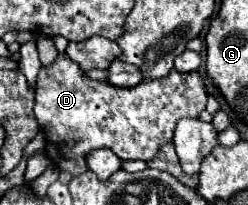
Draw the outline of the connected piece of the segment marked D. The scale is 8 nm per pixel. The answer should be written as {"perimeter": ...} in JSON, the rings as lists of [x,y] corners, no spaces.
{"perimeter":[[[59,54],[57,60],[55,60],[49,68],[43,68],[43,70],[39,72],[39,76],[37,76],[35,108],[33,108],[33,110],[35,110],[35,118],[37,118],[39,126],[41,126],[43,132],[45,132],[45,154],[49,156],[51,164],[53,164],[57,170],[61,170],[61,172],[69,172],[69,174],[73,174],[73,176],[79,176],[79,174],[83,174],[83,172],[89,170],[89,166],[87,166],[87,154],[93,152],[93,150],[97,150],[97,148],[111,148],[113,152],[117,152],[117,156],[119,156],[121,160],[149,160],[149,158],[153,158],[153,156],[159,152],[159,148],[161,148],[163,144],[169,144],[169,142],[173,140],[173,132],[175,132],[177,122],[179,122],[181,118],[195,118],[195,116],[199,116],[199,112],[205,110],[205,104],[207,104],[207,92],[205,92],[205,86],[203,86],[203,82],[201,82],[199,72],[189,72],[189,74],[185,74],[185,72],[179,72],[179,70],[173,68],[165,78],[159,78],[159,80],[153,80],[153,82],[141,82],[141,84],[137,84],[137,86],[133,86],[133,88],[115,88],[115,86],[109,86],[107,82],[99,82],[99,80],[89,80],[89,78],[85,78],[83,72],[79,70],[79,66],[77,66],[73,60],[69,60],[67,54]]]}

